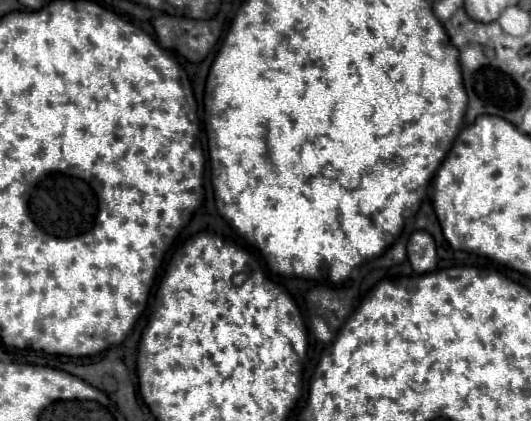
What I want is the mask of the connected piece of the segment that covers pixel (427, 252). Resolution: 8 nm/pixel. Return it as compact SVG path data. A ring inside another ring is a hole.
M418 230L410 236L408 260L416 274L426 274L436 268L436 246L434 246L434 238L428 232Z

